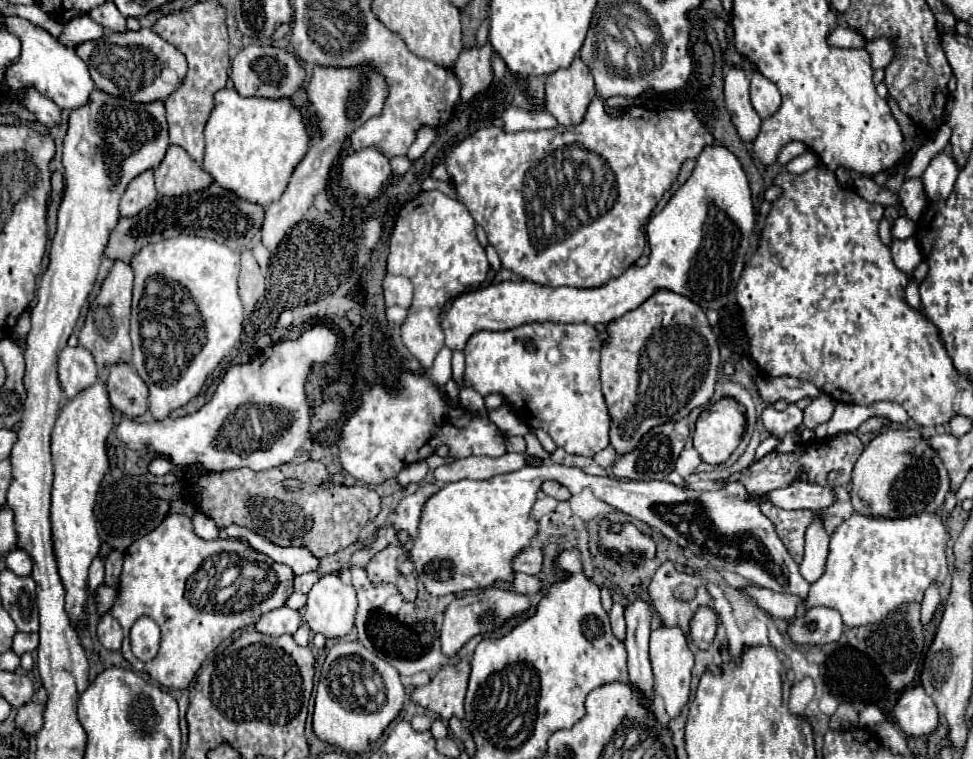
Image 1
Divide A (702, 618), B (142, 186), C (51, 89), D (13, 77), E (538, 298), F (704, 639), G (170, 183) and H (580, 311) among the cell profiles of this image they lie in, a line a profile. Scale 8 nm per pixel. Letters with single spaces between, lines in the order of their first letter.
A F
B
C D
E H
G

